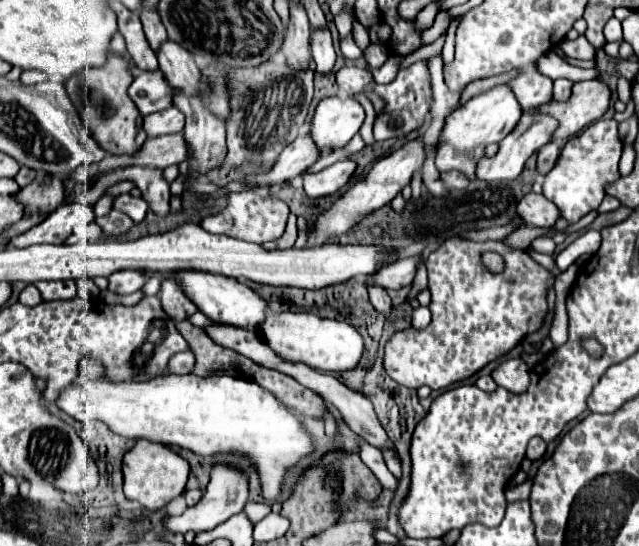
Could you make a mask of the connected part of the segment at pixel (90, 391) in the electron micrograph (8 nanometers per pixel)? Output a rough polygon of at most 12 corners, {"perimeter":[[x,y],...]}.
{"perimeter":[[81,359],[55,405],[127,439],[249,455],[263,499],[313,451],[229,375],[111,381]]}

